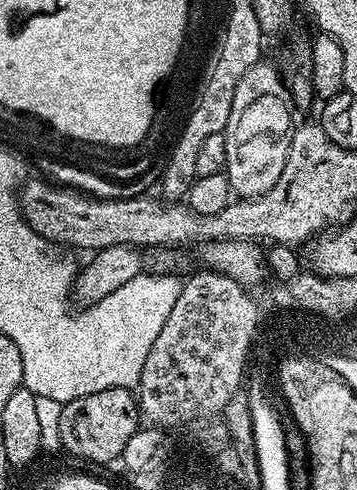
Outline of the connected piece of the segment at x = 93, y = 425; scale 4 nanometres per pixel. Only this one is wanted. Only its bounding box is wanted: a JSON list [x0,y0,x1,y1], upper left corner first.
[59,388,138,464]

